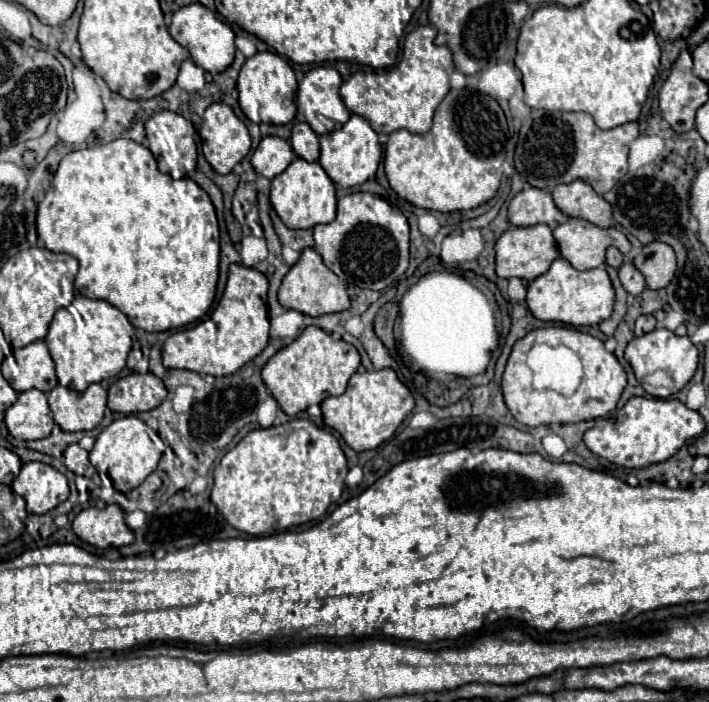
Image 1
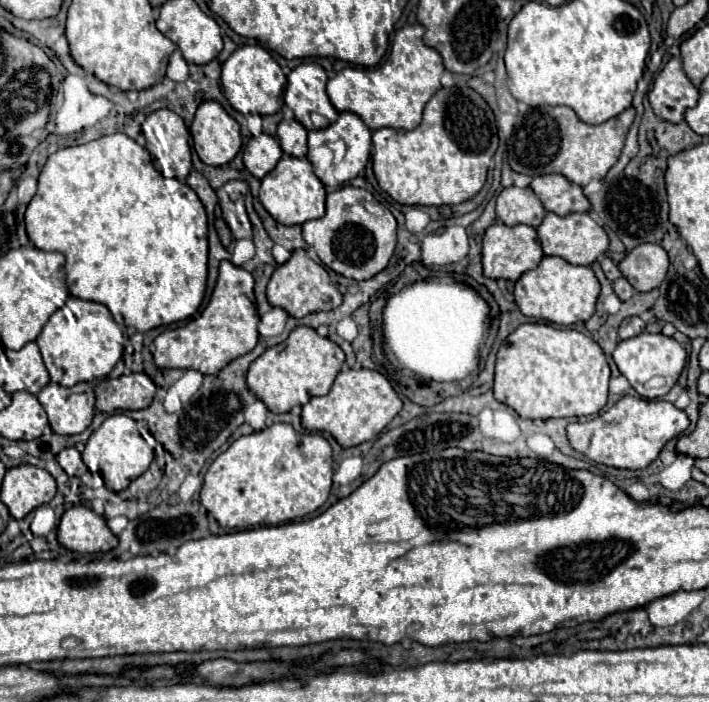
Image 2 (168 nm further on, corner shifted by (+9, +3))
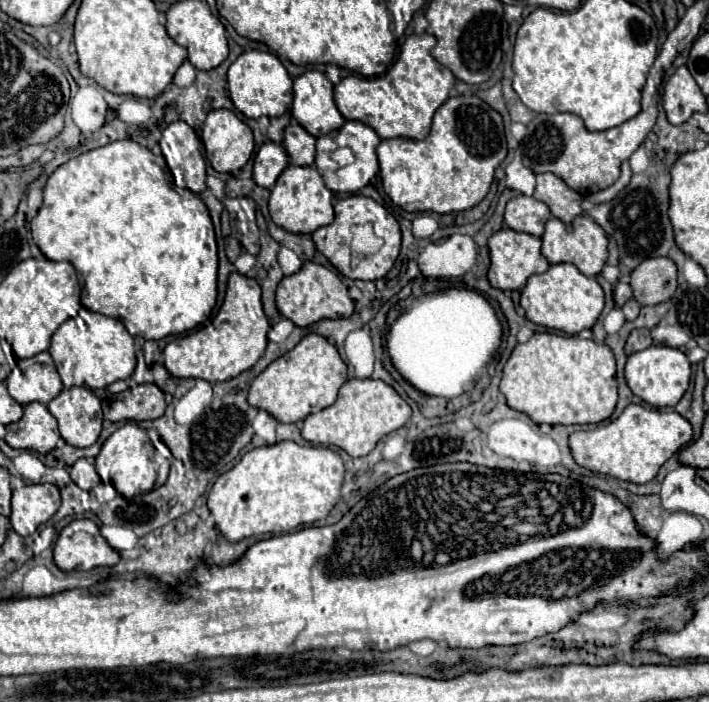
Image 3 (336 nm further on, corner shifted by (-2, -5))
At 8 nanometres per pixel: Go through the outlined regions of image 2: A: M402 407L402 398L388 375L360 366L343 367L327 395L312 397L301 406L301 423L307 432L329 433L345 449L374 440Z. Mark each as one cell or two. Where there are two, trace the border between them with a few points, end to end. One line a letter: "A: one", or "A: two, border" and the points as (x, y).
A: one

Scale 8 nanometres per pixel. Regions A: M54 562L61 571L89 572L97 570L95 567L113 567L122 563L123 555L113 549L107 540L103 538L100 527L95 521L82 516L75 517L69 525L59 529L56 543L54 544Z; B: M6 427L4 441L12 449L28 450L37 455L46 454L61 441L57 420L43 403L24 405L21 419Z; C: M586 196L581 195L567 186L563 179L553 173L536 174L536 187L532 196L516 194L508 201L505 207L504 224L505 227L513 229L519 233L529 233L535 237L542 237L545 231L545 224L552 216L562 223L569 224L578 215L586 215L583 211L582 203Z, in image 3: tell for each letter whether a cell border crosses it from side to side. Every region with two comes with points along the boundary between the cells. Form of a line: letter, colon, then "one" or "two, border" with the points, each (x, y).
A: one
B: one
C: two, border (532, 196), (540, 200), (552, 215)

